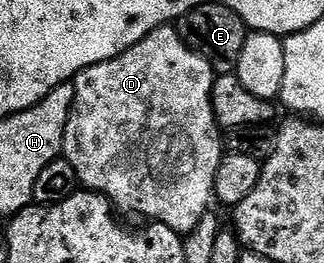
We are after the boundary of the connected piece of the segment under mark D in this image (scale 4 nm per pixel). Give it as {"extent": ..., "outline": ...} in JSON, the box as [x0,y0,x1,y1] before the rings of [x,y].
{"extent":[63,25,223,237],"outline":[[[173,25],[156,27],[151,34],[143,37],[143,41],[131,45],[131,49],[127,49],[119,57],[115,57],[111,61],[103,61],[99,65],[91,65],[79,72],[76,79],[72,80],[75,101],[71,109],[71,117],[67,121],[63,152],[64,159],[71,161],[71,165],[75,169],[78,184],[86,191],[96,191],[99,195],[106,195],[110,203],[116,205],[120,210],[122,207],[125,211],[146,215],[146,220],[167,225],[167,229],[177,232],[182,237],[190,235],[195,229],[195,225],[199,225],[201,218],[210,210],[209,202],[215,199],[217,170],[223,158],[223,131],[213,112],[214,78],[213,66],[199,52],[191,50],[182,41],[176,26]]]}

